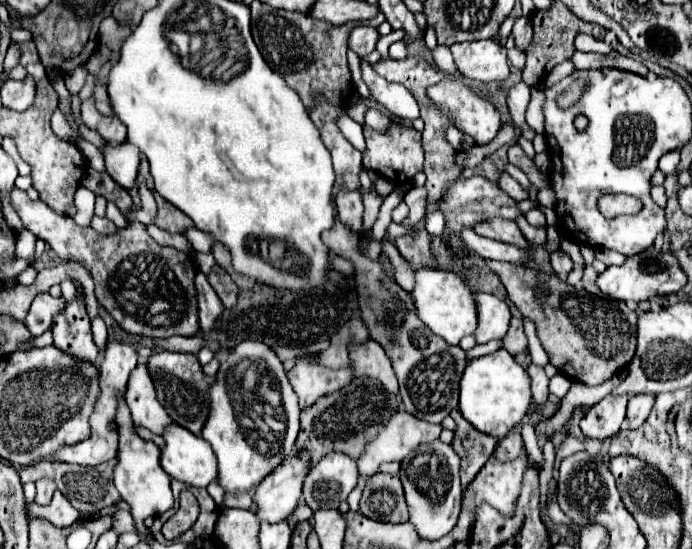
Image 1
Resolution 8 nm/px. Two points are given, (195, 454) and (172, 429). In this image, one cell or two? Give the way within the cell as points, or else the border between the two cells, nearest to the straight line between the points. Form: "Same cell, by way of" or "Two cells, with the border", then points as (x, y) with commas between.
Same cell, by way of (187, 440)

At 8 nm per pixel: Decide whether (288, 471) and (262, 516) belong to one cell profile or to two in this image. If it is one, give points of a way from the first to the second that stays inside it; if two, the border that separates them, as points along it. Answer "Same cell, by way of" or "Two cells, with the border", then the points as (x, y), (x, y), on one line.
Same cell, by way of (276, 493)

